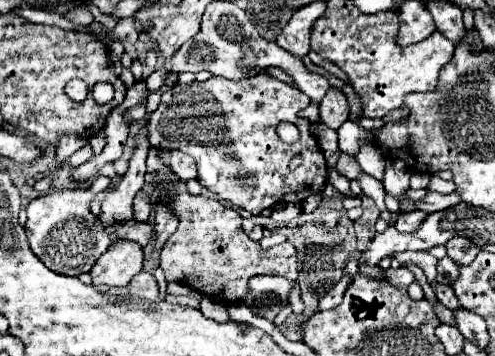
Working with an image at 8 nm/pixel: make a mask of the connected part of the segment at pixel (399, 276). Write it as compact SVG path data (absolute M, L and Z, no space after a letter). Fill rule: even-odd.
M399 267L399 269L385 269L385 279L391 281L395 287L401 287L401 289L407 289L409 283L415 281L415 275L407 269L407 267Z

